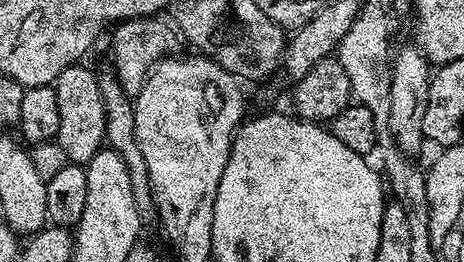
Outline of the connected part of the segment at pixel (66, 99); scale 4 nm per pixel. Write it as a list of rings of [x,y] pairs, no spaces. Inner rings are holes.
[[[73,65],[56,78],[58,97],[58,133],[55,142],[62,145],[69,163],[86,165],[106,143],[104,137],[104,102],[97,72],[85,65]]]

